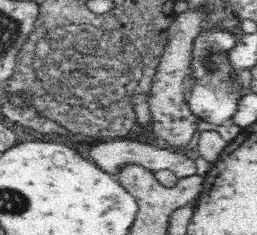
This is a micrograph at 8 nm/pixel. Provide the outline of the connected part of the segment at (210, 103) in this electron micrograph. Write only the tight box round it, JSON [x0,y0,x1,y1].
[187,32,241,126]

